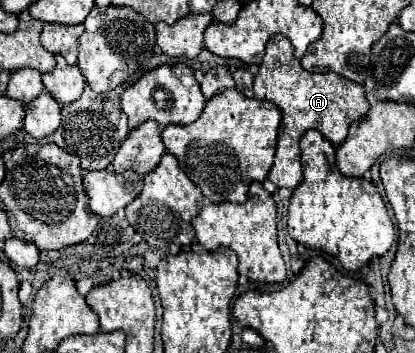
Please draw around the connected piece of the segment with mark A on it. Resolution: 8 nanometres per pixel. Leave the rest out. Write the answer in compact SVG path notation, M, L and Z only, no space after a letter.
M279 33L267 41L265 57L263 63L259 65L259 73L255 75L253 89L257 99L275 103L283 115L279 139L277 139L275 163L267 175L267 179L273 181L277 187L295 189L301 183L303 173L301 173L301 157L299 157L299 139L307 129L317 129L333 145L339 145L347 137L349 125L369 111L363 85L353 83L333 71L329 73L305 71L299 59L295 57L291 41Z

